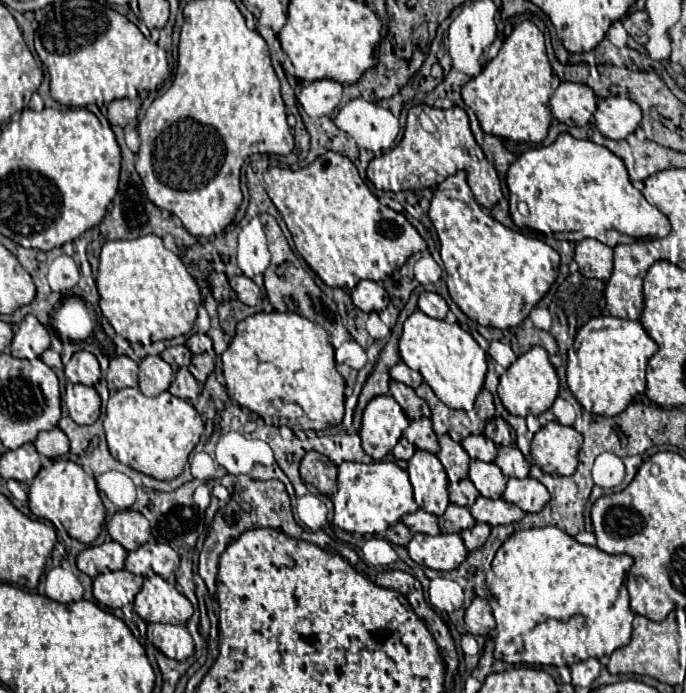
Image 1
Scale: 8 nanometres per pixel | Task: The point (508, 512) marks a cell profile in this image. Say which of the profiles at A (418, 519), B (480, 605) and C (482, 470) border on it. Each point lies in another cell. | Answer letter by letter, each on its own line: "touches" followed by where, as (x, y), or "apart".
A: apart
B: apart
C: touches (490, 497)

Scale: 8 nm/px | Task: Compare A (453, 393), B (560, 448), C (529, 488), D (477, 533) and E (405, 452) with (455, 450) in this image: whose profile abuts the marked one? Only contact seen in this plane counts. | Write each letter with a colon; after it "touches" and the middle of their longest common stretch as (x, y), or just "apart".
A: apart
B: apart
C: apart
D: apart
E: apart

